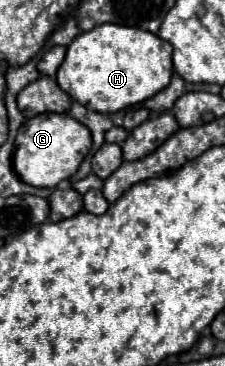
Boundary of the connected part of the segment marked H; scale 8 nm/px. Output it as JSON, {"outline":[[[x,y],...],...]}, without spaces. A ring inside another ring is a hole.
{"outline":[[[103,23],[71,41],[65,61],[57,71],[57,83],[83,107],[97,113],[115,113],[153,97],[169,85],[173,75],[171,53],[173,47],[155,33],[139,27]]]}

